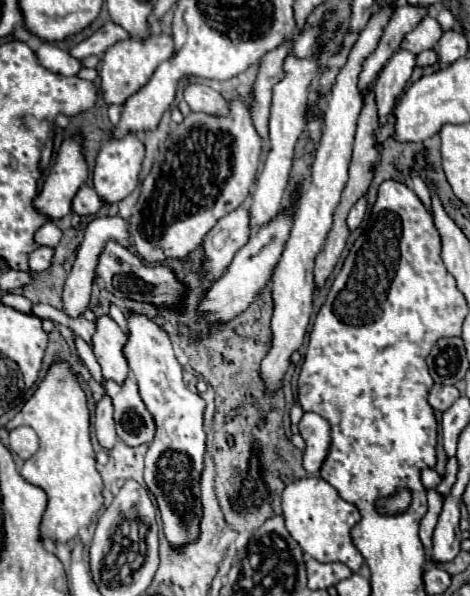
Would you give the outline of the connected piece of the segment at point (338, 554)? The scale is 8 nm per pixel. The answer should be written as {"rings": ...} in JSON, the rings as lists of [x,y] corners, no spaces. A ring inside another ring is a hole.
{"rings":[[[318,475],[290,483],[282,493],[282,511],[288,533],[306,555],[314,557],[320,563],[344,563],[352,569],[352,573],[358,573],[364,557],[352,543],[350,529],[358,523],[360,513],[352,503],[346,503],[330,483]]]}

